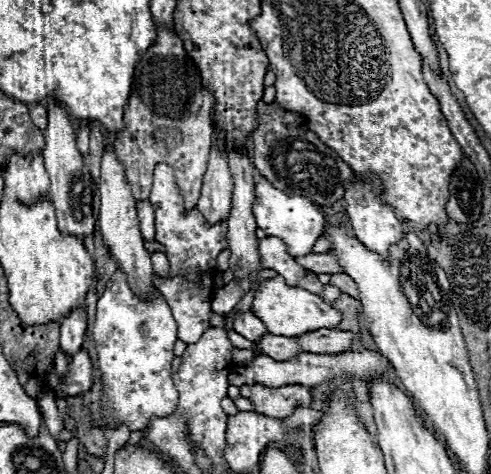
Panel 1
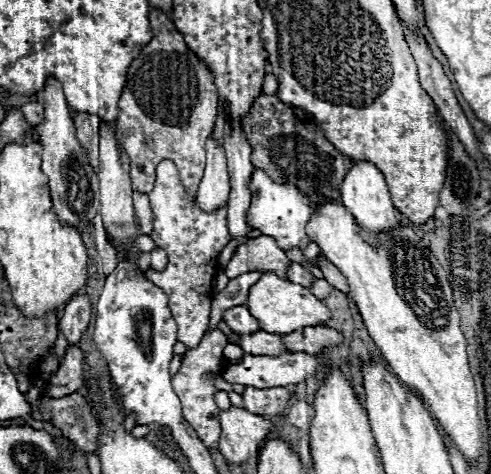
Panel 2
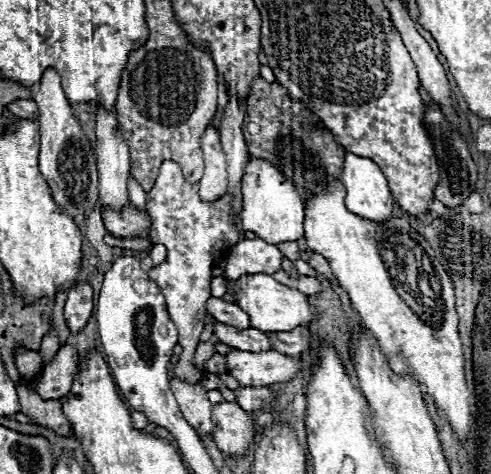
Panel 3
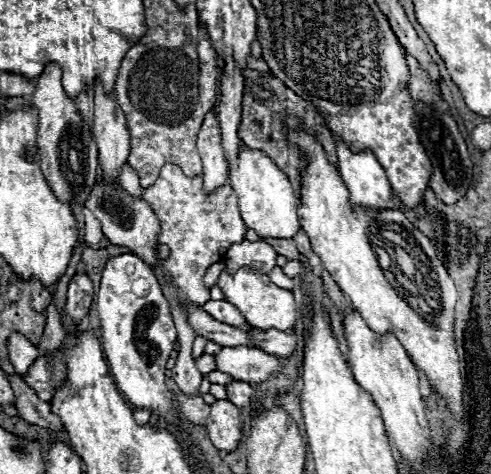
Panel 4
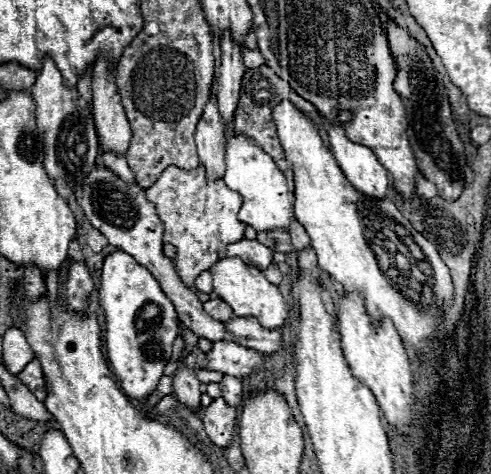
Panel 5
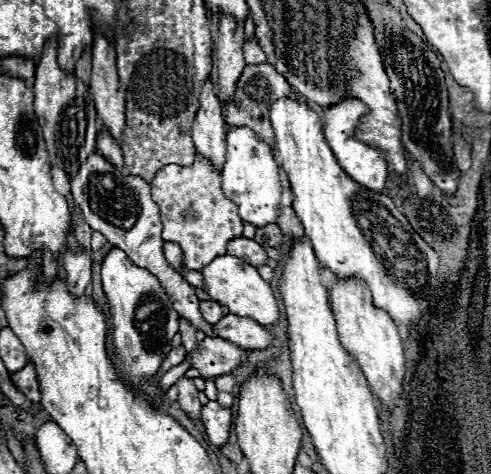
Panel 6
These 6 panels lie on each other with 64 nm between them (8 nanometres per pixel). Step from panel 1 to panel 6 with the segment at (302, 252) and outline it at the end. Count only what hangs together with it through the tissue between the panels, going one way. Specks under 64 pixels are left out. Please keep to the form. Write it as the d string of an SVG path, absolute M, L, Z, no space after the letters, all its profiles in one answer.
M230 128L226 134L226 164L222 170L222 190L240 208L240 218L256 228L276 224L280 216L282 182L280 168L274 162L272 150L266 142L258 140L248 128Z

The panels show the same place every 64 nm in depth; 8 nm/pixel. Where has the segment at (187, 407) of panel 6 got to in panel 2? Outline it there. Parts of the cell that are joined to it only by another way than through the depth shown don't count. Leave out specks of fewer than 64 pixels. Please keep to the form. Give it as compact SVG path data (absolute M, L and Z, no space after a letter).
M164 160L156 168L156 182L148 194L152 212L154 212L154 232L152 240L166 250L168 266L166 270L146 270L146 278L162 288L168 296L172 316L178 324L178 340L190 350L198 346L210 322L210 302L214 296L214 276L218 266L218 254L230 242L226 226L226 208L220 208L214 214L206 214L180 184L178 170L172 162Z

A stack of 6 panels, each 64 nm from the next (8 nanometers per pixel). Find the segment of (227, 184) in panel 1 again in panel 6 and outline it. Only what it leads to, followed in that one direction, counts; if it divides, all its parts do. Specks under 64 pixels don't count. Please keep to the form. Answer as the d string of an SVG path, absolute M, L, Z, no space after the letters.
M208 80L202 86L200 108L192 124L192 140L198 154L212 162L214 168L224 168L226 154L226 122L222 118L222 108L214 92L214 84Z

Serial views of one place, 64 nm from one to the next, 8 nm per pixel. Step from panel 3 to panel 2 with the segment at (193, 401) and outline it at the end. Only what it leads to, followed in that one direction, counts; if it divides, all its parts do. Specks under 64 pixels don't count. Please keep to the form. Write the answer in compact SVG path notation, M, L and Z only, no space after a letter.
M212 330L212 332L204 334L200 344L182 356L182 366L180 366L178 374L172 376L172 386L182 402L182 418L198 434L198 438L204 442L204 446L208 450L218 448L218 440L220 440L220 432L222 432L220 408L214 402L214 394L220 390L214 386L214 382L218 378L222 378L222 358L224 358L226 344L228 344L228 338L220 330Z

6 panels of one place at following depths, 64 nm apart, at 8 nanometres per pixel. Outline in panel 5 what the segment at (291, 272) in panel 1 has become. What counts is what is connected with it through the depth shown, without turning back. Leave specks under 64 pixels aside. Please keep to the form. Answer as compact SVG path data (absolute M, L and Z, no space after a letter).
M244 238L228 246L228 258L240 258L242 262L248 262L248 266L256 266L258 270L266 270L272 264L272 256L274 250L256 240Z

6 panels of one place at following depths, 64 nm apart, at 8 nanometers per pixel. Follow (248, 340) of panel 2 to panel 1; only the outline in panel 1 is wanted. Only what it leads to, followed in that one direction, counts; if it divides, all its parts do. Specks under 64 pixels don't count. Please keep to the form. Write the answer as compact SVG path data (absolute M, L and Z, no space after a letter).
M266 334L260 342L256 342L258 348L268 354L270 358L276 358L278 362L288 362L294 360L298 354L302 354L304 350L300 348L300 342L296 338L286 338L286 336L274 336L274 334Z

